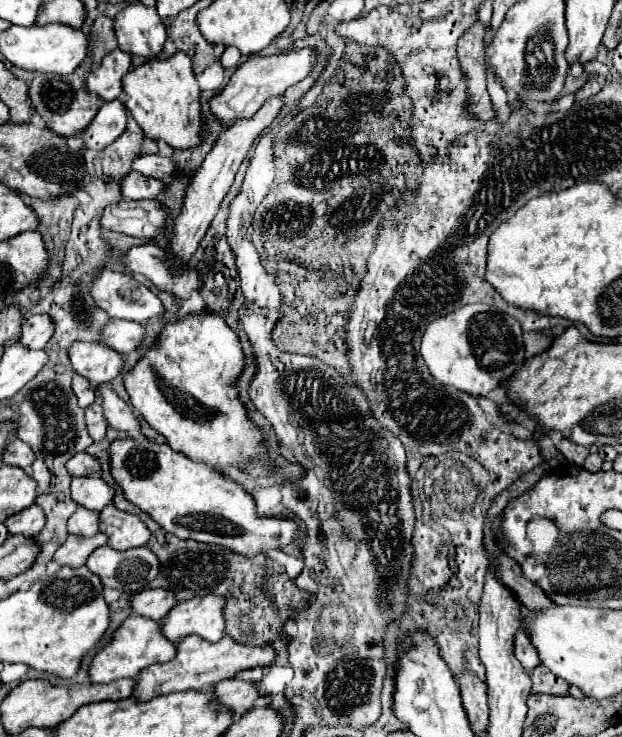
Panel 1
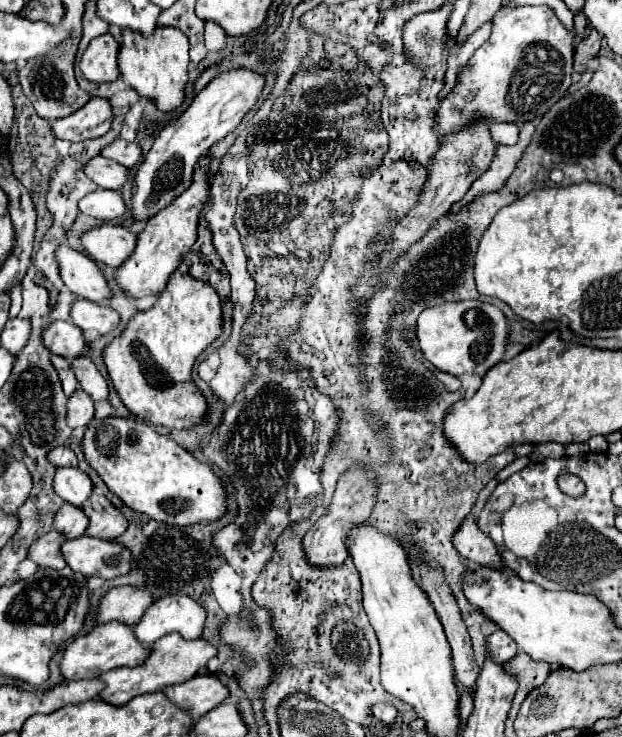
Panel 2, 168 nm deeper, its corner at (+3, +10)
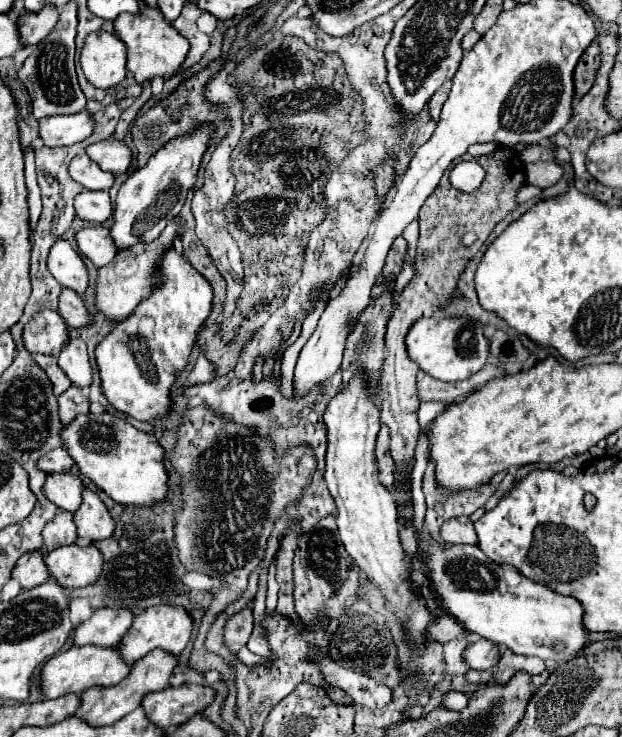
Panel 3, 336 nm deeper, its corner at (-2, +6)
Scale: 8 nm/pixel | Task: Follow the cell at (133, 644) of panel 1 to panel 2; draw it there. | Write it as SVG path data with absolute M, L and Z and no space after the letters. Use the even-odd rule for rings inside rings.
M99 624L89 634L79 636L67 644L67 648L63 650L63 658L59 662L59 670L65 680L99 678L103 672L109 672L111 668L133 668L143 664L143 660L147 658L147 650L149 648L145 644L139 644L135 640L133 628L127 628L127 624Z

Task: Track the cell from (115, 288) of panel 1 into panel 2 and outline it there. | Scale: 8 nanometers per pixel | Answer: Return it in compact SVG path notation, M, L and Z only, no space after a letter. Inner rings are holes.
M61 244L55 250L55 262L59 266L61 280L73 294L97 304L109 302L109 286L103 272L89 256L73 250L69 244Z

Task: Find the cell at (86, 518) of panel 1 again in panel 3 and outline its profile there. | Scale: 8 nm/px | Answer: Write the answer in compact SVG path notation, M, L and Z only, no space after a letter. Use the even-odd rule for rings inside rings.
M60 510L54 520L50 520L42 532L44 536L44 548L54 550L64 544L74 544L76 542L76 524L74 516L70 512Z

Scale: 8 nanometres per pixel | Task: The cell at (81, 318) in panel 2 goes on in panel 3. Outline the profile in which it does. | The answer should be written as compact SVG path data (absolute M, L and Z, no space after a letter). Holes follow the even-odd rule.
M64 288L62 294L60 294L58 314L66 320L68 328L86 328L92 322L84 300L76 292L72 292L68 288Z

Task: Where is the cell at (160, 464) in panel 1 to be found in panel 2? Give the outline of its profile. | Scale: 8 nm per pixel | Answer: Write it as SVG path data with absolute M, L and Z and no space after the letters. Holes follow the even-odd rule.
M117 416L103 418L103 420L93 418L85 426L83 456L89 462L89 466L99 474L99 478L107 484L107 488L123 500L123 504L127 504L135 512L151 516L153 520L175 524L175 526L189 526L189 524L219 520L227 510L223 484L209 470L209 466L203 462L197 462L193 454L177 446L167 436L157 434L145 422L139 422L133 418L117 418Z

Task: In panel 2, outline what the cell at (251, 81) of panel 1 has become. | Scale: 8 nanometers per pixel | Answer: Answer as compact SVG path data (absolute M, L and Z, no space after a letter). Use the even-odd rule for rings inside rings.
M243 68L235 72L219 74L211 84L207 84L191 102L191 106L171 124L167 124L153 142L153 148L143 158L135 172L135 186L131 194L129 214L135 222L149 220L167 208L175 196L183 194L191 186L193 170L197 160L221 138L225 138L243 120L247 110L251 110L263 90L263 76Z

